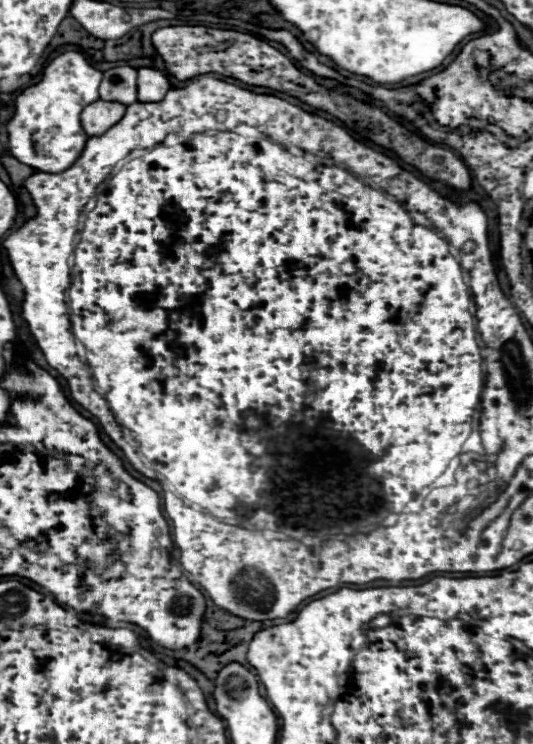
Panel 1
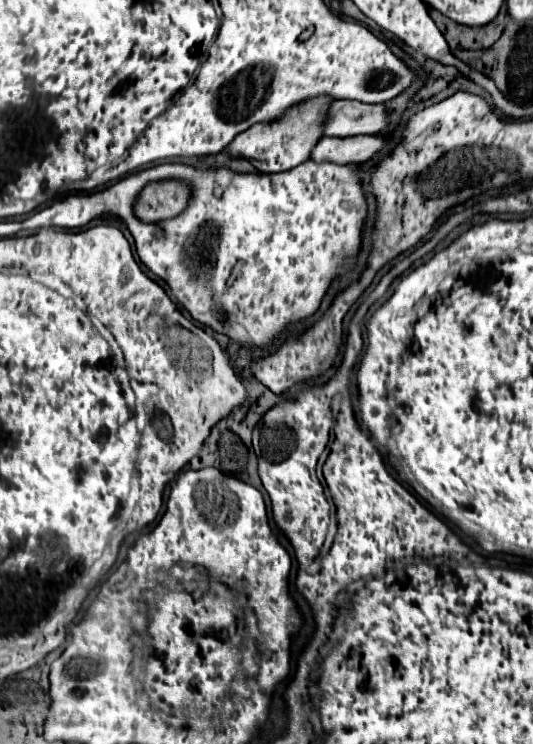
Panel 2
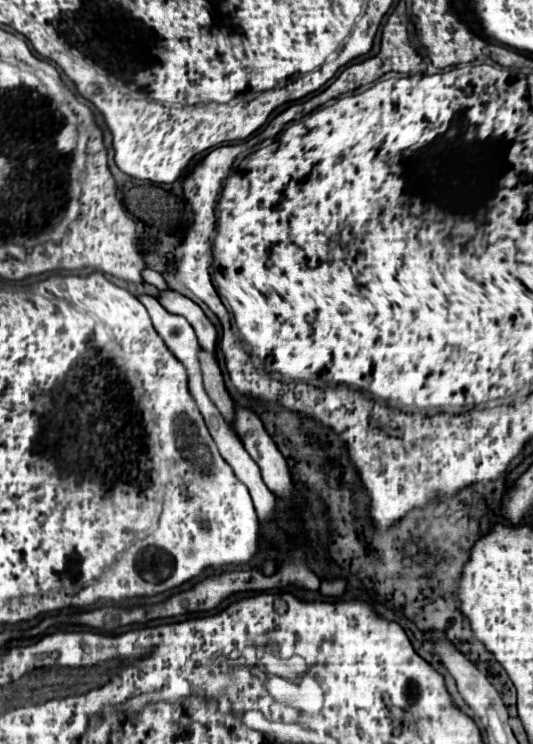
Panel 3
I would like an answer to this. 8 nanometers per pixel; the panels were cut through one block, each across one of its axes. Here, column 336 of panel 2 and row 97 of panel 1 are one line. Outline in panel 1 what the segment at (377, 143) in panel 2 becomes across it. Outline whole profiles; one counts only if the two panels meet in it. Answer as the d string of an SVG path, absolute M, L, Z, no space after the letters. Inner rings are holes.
M154 68L138 70L138 102L160 102L170 90L166 74Z

